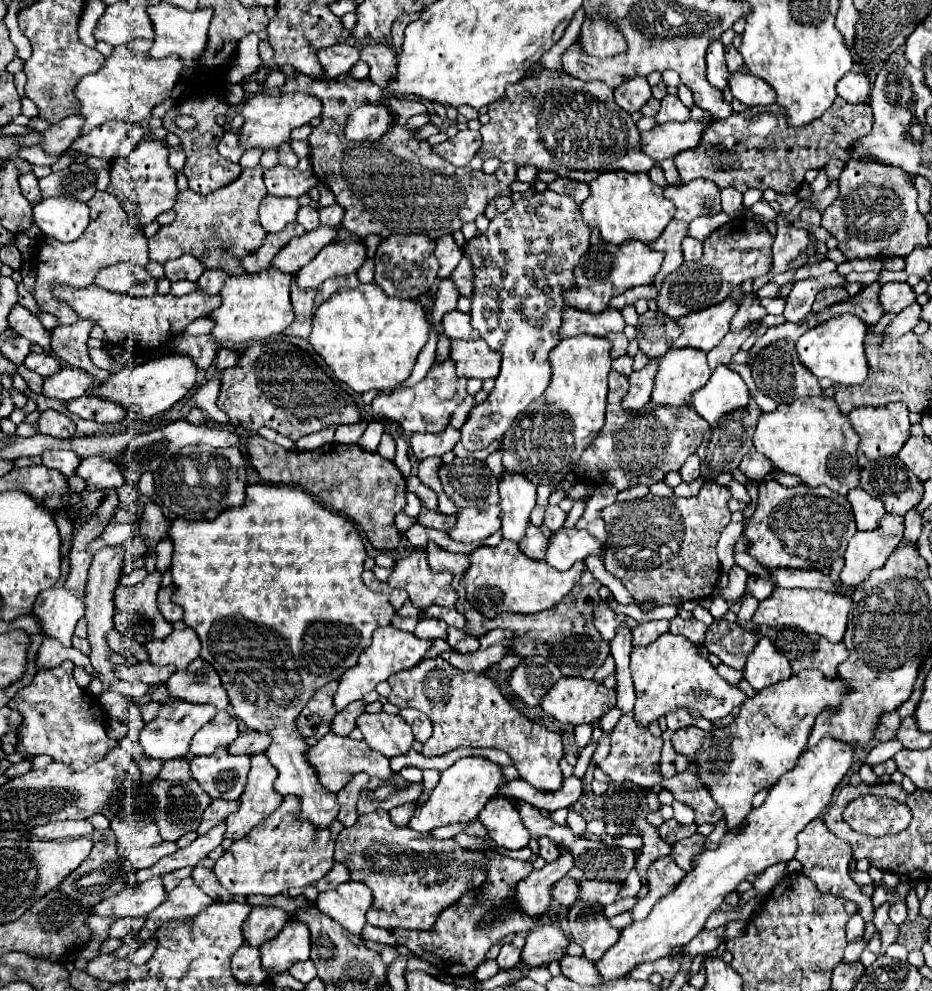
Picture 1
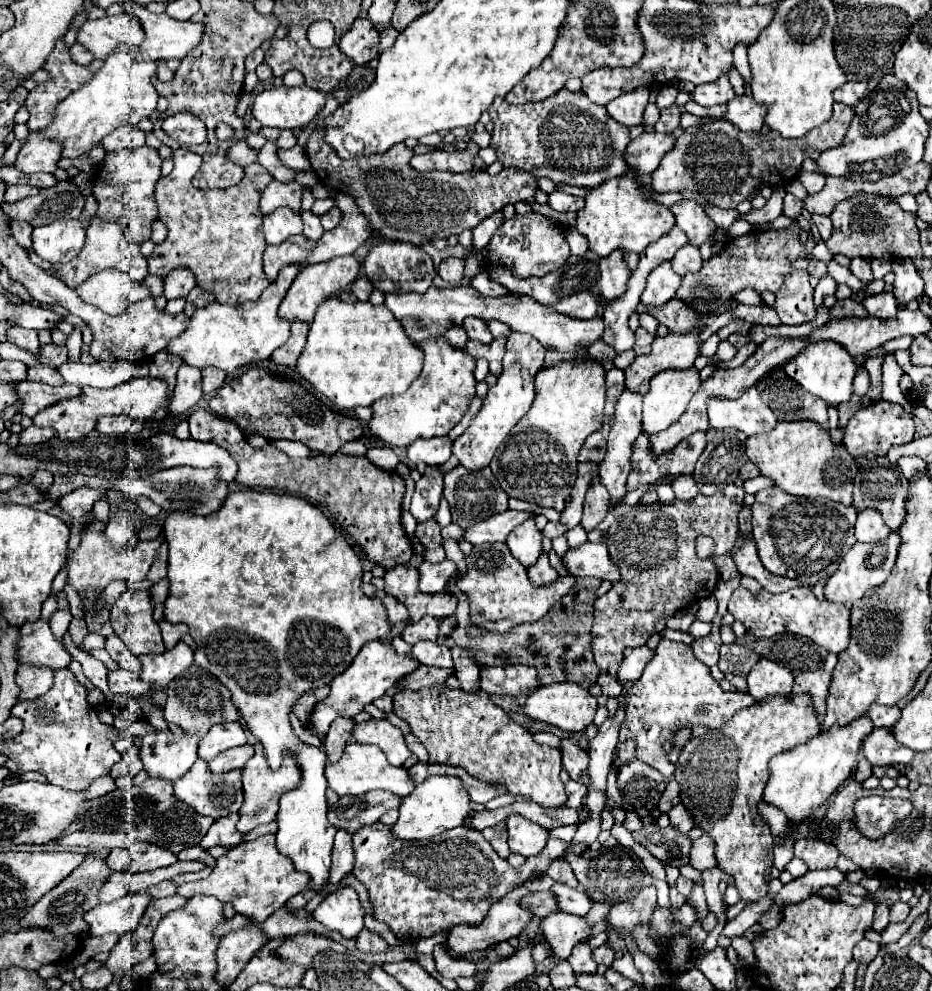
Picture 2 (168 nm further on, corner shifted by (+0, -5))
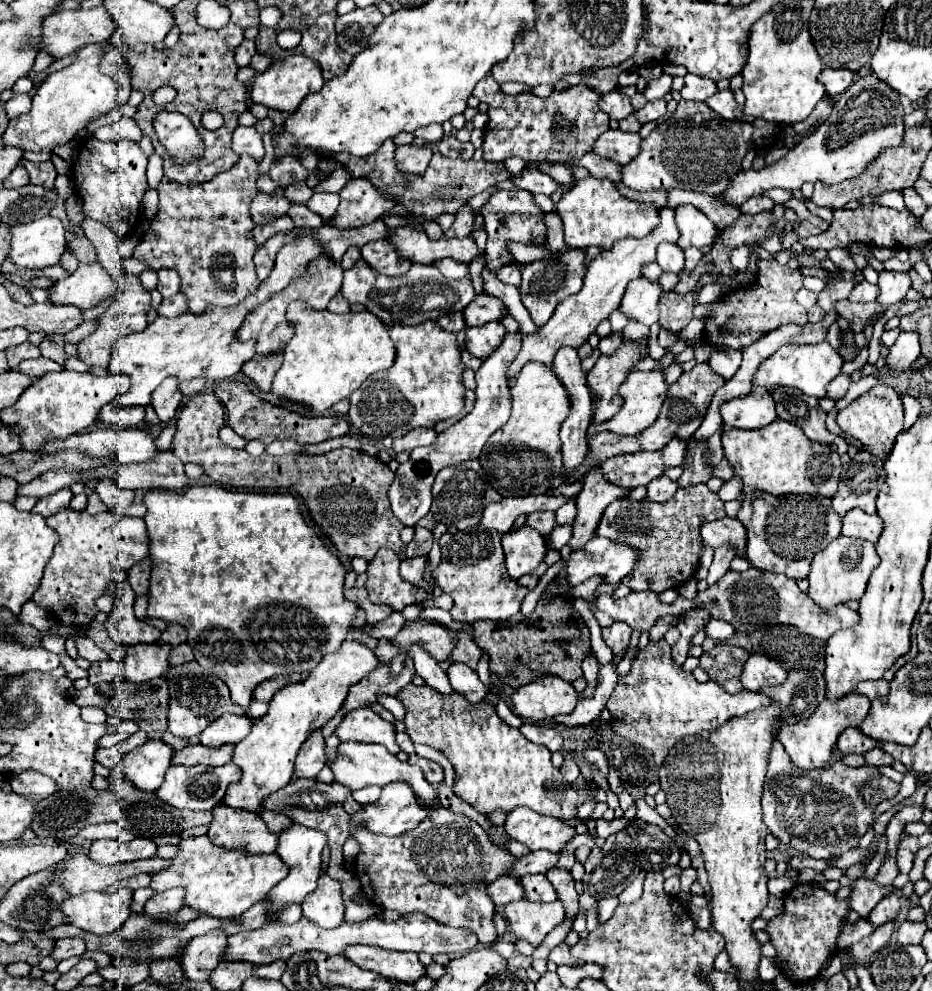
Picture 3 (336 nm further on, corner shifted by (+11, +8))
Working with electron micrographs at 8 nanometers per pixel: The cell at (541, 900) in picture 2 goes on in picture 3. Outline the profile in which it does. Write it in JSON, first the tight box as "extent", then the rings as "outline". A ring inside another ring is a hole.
{"extent":[488,875,524,905],"outline":[[[512,875],[508,877],[500,877],[496,879],[492,885],[488,885],[488,895],[492,897],[494,905],[508,905],[512,901],[518,901],[518,899],[524,899],[524,887],[520,885],[520,881]]]}

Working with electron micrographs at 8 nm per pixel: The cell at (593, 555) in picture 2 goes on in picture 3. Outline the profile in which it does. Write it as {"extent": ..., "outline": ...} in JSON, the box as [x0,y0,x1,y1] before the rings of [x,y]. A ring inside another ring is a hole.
{"extent":[566,537,640,587],"outline":[[[592,537],[582,549],[572,551],[566,563],[568,583],[576,587],[592,575],[602,575],[608,585],[614,585],[632,571],[638,555],[640,553],[628,545]]]}

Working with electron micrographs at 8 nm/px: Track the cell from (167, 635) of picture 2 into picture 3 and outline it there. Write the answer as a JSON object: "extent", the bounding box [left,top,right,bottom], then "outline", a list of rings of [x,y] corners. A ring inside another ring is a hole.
{"extent":[160,623,186,645],"outline":[[[170,623],[166,631],[162,631],[162,637],[160,637],[160,643],[170,643],[170,645],[178,645],[186,641],[186,629],[178,623]]]}

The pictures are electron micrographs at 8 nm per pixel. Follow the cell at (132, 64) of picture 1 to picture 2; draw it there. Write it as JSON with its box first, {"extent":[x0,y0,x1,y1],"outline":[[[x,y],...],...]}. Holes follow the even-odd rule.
{"extent":[41,50,157,158],"outline":[[[115,50],[105,58],[101,70],[79,90],[71,92],[55,108],[55,118],[51,126],[43,128],[41,134],[47,140],[61,144],[61,156],[77,158],[87,154],[97,146],[109,132],[125,126],[137,124],[157,108],[157,90],[153,88],[153,76],[157,74],[155,62],[137,62],[127,50]]]}

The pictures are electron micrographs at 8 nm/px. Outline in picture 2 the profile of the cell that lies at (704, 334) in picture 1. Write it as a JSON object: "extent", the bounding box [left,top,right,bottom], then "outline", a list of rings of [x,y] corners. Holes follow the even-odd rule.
{"extent":[625,326,699,396],"outline":[[[699,326],[687,334],[669,332],[665,338],[657,336],[651,344],[651,352],[637,356],[629,368],[625,368],[625,388],[641,396],[649,390],[649,380],[667,368],[685,370],[691,368],[699,356]]]}

